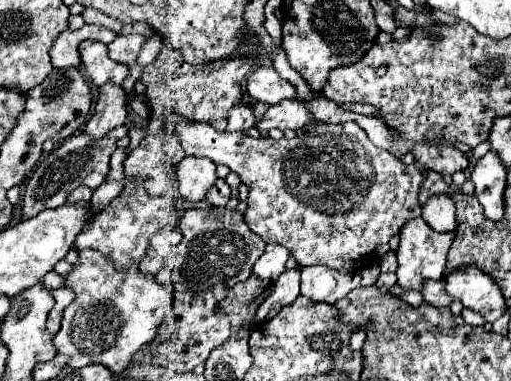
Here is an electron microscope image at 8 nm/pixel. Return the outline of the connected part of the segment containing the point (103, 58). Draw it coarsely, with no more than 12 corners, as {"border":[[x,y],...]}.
{"border":[[102,42],[80,44],[84,72],[92,84],[122,84],[126,64],[108,58]]}

